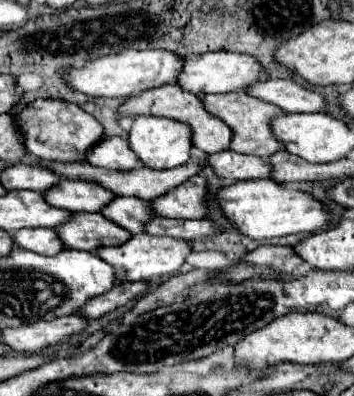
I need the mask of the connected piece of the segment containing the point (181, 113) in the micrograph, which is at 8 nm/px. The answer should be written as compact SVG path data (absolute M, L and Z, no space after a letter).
M167 83L167 85L155 87L155 89L147 89L147 91L141 91L139 95L131 95L125 103L119 105L119 115L123 115L123 117L155 115L155 117L181 121L181 123L189 125L189 129L191 129L191 143L193 143L193 147L205 151L207 155L225 151L229 147L229 141L231 141L229 127L221 119L215 119L213 115L207 115L207 111L203 111L203 103L199 103L199 97L193 95L193 93L183 91L175 83Z

